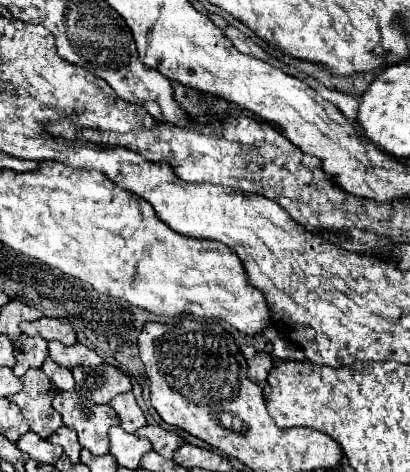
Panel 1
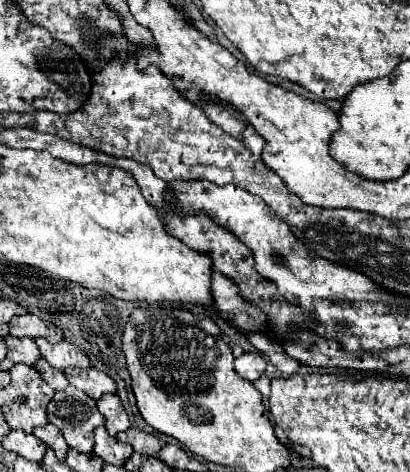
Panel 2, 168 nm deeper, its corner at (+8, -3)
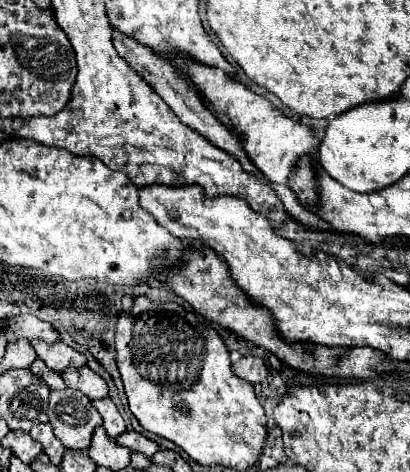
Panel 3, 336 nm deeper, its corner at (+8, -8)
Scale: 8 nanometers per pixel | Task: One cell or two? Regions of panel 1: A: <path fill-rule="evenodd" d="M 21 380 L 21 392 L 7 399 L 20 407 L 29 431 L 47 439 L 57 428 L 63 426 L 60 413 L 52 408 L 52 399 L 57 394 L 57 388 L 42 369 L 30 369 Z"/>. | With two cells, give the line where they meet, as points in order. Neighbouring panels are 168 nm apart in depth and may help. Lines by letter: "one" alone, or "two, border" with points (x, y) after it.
A: one

